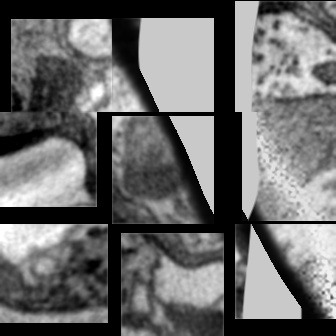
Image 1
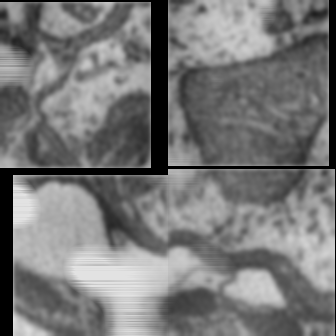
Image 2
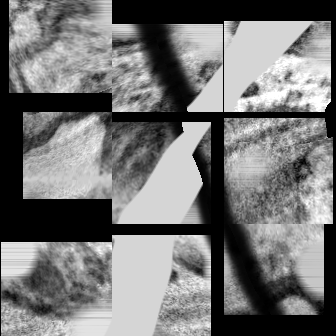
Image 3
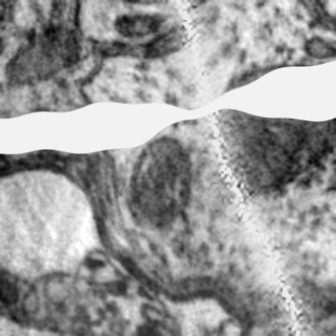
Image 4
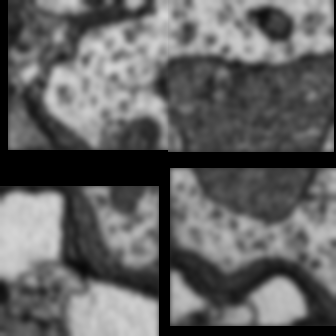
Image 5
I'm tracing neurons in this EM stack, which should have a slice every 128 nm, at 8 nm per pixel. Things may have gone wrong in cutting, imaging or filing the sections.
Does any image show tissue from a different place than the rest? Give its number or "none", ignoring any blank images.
none

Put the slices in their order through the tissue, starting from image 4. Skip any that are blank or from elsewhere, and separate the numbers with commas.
4, 1, 2, 3, 5

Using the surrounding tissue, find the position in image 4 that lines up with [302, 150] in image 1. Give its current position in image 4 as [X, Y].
[283, 163]

